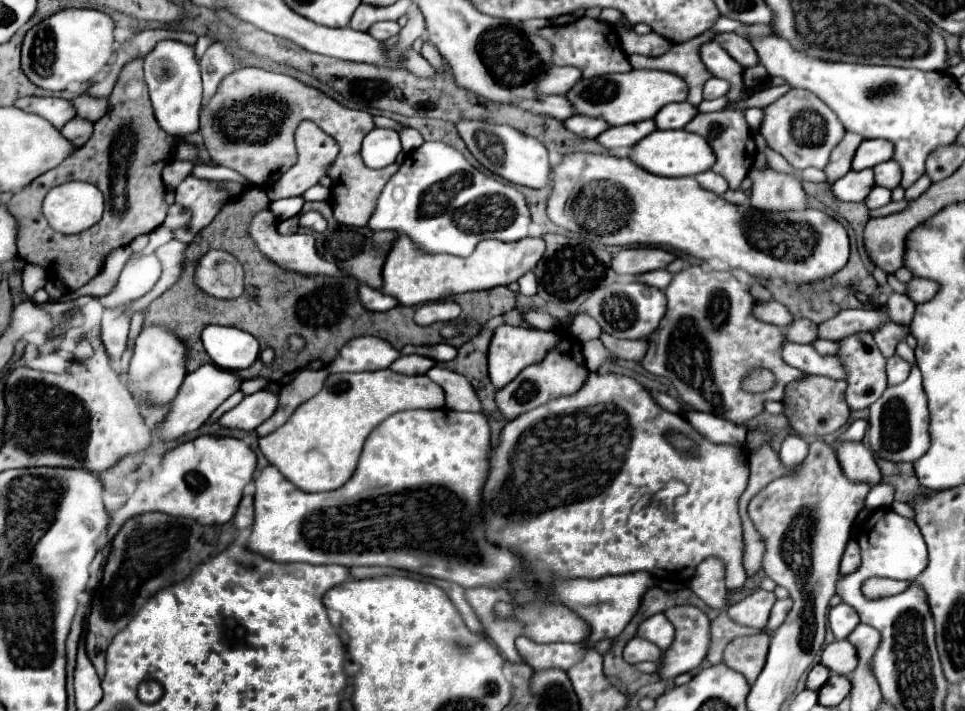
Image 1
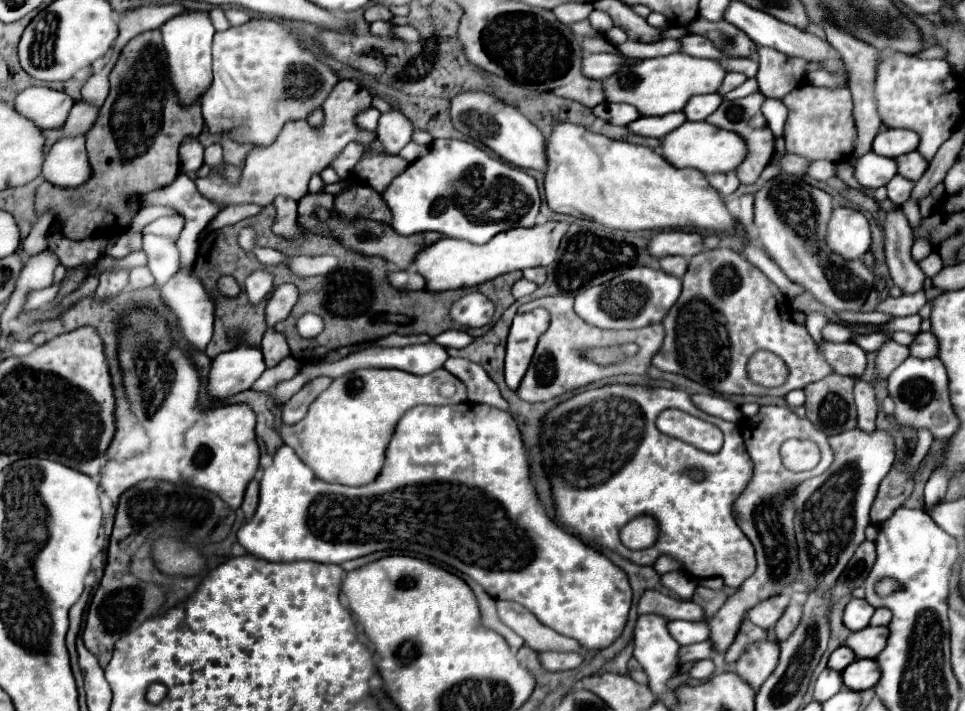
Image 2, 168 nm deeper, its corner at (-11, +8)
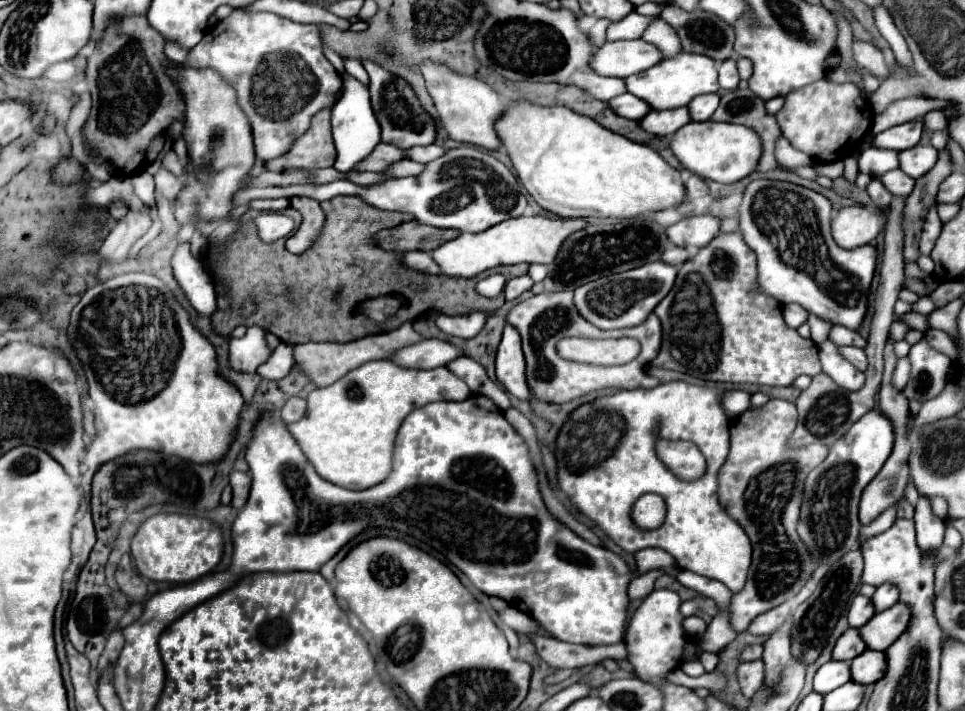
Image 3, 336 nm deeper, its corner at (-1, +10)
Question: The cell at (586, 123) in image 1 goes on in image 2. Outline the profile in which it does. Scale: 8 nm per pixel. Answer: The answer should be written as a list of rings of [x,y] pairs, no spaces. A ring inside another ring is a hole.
[[[604,102],[604,104],[596,106],[594,112],[602,120],[608,120],[610,124],[616,124],[616,126],[628,126],[630,122],[634,122],[634,120],[640,118],[640,112],[632,104],[612,104],[612,102]]]

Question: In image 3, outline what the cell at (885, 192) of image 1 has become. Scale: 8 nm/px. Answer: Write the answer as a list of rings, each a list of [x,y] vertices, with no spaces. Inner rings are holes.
[[[890,170],[886,172],[882,178],[882,184],[886,186],[886,190],[892,194],[892,196],[908,196],[914,188],[914,178],[908,178],[902,170]]]

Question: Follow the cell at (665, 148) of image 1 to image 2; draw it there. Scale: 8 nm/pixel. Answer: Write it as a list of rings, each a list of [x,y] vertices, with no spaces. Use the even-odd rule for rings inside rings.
[[[684,122],[676,132],[670,132],[668,136],[662,138],[660,152],[670,164],[676,164],[678,168],[696,168],[702,174],[716,174],[716,172],[732,172],[736,170],[746,154],[746,142],[740,138],[736,132],[730,130],[720,130],[708,122]]]

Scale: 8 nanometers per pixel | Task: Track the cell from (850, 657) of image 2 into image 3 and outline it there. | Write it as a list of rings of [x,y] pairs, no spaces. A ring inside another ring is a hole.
[[[850,628],[850,630],[846,630],[846,632],[838,638],[838,642],[836,642],[834,650],[832,650],[832,658],[834,658],[834,660],[852,660],[852,658],[856,658],[858,654],[862,654],[864,650],[866,650],[866,644],[862,642],[858,630]]]

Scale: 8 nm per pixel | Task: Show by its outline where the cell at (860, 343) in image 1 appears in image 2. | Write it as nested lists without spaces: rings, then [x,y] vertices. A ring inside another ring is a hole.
[[[894,340],[886,342],[880,350],[878,350],[878,358],[876,358],[876,370],[880,378],[888,378],[892,374],[894,368],[900,366],[902,360],[906,360],[910,356],[908,346],[896,344]]]

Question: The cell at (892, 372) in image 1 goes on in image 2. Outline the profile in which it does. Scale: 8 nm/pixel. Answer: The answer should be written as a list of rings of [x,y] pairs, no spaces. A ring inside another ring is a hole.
[[[920,332],[916,342],[910,346],[910,356],[934,358],[938,354],[938,342],[932,332]]]

